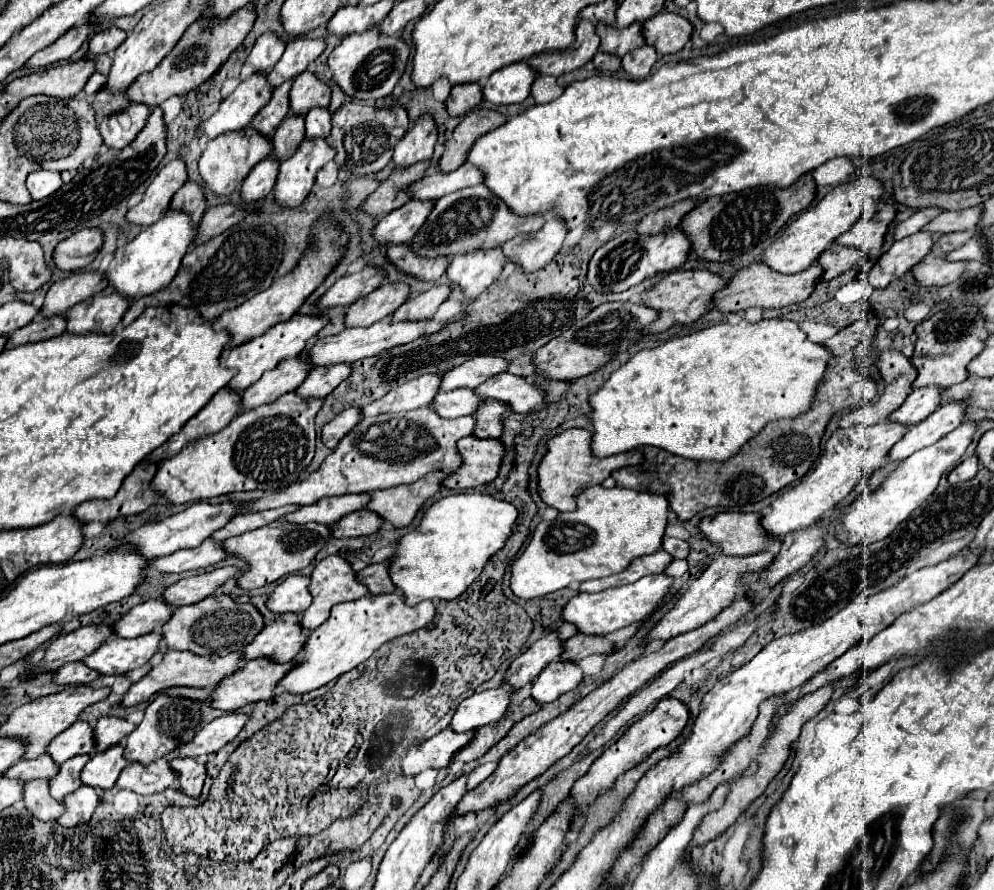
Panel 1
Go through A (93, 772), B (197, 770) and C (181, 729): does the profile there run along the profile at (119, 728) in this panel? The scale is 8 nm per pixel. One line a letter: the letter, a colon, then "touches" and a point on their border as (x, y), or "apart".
A: touches (108, 749)
B: apart
C: touches (129, 734)

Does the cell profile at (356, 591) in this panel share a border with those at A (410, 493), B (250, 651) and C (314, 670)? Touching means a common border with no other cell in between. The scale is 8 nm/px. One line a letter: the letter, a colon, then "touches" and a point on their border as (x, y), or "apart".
A: apart
B: touches (298, 624)
C: touches (332, 607)

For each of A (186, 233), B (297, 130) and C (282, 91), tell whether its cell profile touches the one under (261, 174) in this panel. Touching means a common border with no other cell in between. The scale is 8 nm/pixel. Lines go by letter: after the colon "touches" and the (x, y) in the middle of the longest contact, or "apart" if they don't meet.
A: apart
B: touches (275, 158)
C: apart

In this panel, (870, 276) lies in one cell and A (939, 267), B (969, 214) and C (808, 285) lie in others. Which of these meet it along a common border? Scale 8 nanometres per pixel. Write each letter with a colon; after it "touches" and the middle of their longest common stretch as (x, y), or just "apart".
A: touches (926, 253)
B: touches (928, 233)
C: apart

